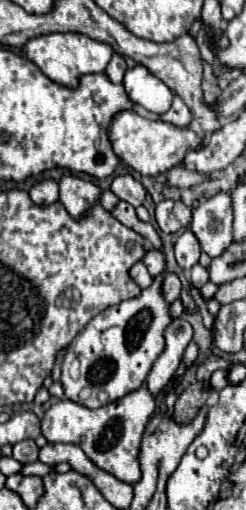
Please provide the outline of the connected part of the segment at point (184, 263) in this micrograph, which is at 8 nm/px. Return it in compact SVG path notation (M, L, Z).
M185 230L177 238L177 242L175 242L175 258L177 258L177 264L183 270L191 270L191 266L199 262L199 254L201 254L199 240L195 238L195 234L191 230Z

